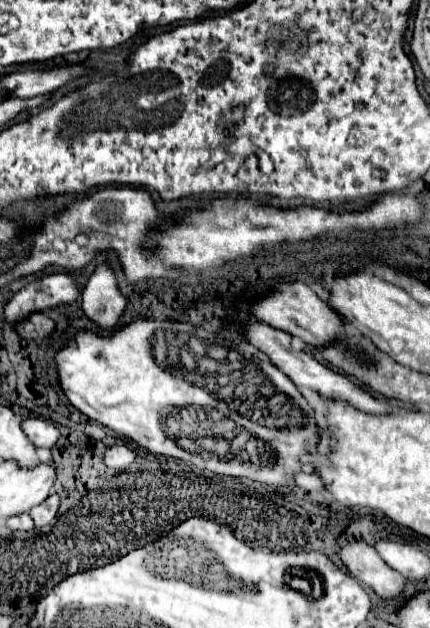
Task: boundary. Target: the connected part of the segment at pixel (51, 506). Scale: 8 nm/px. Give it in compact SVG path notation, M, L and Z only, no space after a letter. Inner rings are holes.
M53 492L45 502L41 502L39 506L35 506L29 514L31 514L31 518L35 520L35 526L41 528L41 526L49 524L49 522L55 518L57 508L59 508L59 496Z

